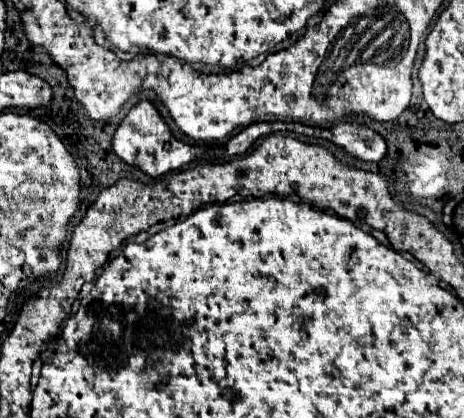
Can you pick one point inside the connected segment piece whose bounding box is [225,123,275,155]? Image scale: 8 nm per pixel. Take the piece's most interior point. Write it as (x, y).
(240, 143)

